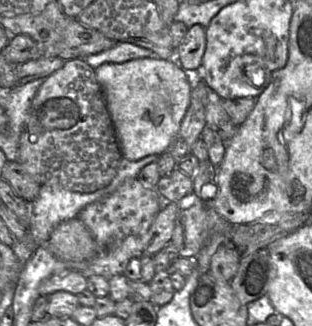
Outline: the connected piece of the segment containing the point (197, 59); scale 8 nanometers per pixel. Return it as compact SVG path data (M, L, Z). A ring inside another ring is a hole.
M201 25L190 27L176 49L176 61L188 73L198 73L206 48L206 28Z

